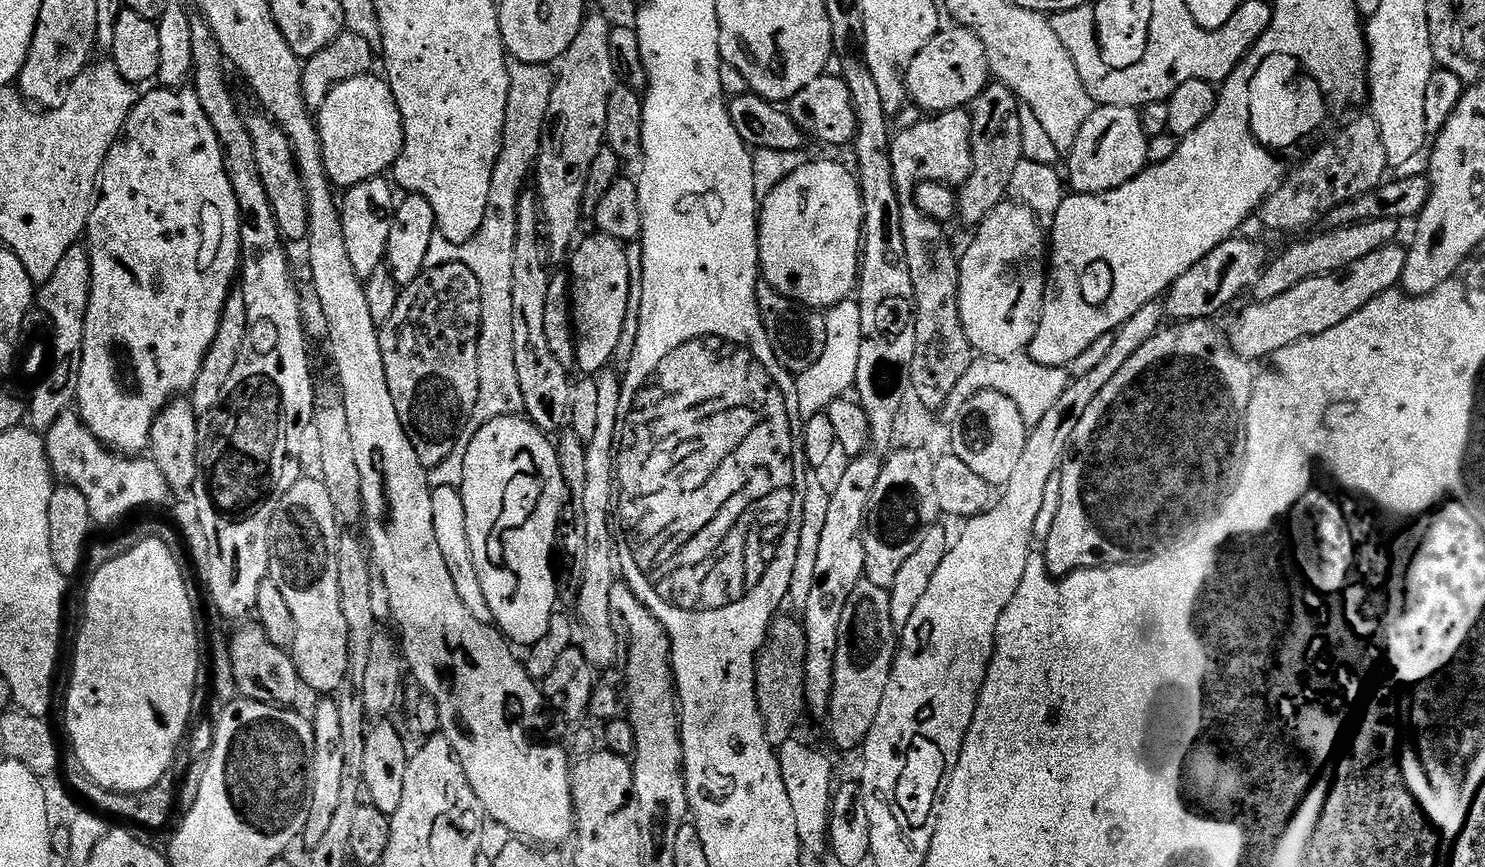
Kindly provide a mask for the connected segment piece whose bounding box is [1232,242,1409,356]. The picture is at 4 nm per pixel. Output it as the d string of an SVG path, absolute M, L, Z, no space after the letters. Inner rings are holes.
M1400 242L1384 244L1374 254L1366 254L1366 258L1358 258L1338 270L1308 276L1273 300L1255 302L1241 314L1240 325L1233 330L1233 346L1244 356L1275 354L1306 336L1317 336L1338 326L1338 322L1346 322L1366 302L1393 291L1403 281L1408 254L1409 249Z

